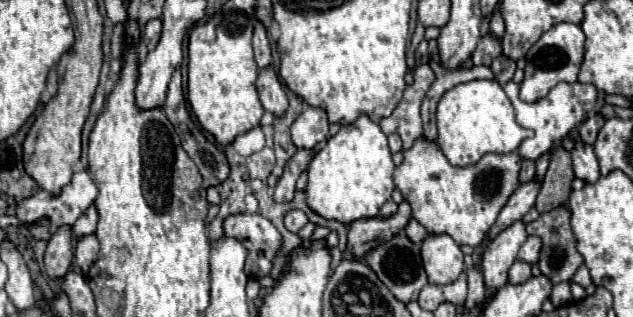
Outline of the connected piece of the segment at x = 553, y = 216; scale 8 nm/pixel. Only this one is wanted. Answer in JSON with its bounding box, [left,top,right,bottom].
[526,206,582,284]

